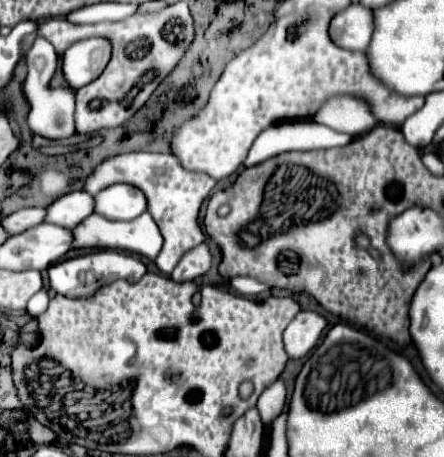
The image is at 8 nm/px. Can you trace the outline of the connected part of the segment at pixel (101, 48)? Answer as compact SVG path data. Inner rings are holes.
M100 37L84 39L74 43L62 55L62 73L72 89L80 89L94 81L106 67L110 59L110 43Z

